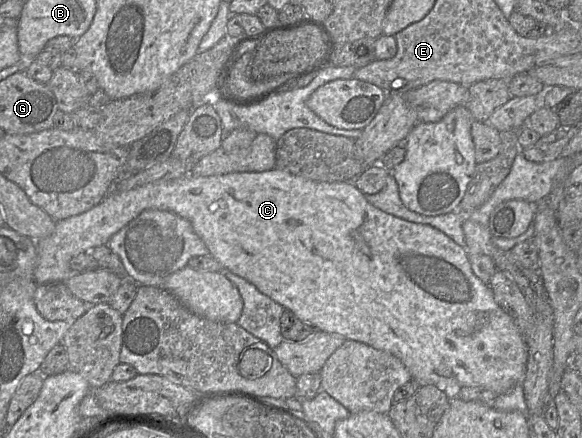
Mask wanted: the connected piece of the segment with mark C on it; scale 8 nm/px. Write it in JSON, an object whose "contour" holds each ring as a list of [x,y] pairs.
{"contour":[[[273,168],[263,172],[232,172],[207,177],[185,175],[174,180],[148,183],[127,191],[111,190],[91,209],[57,221],[54,231],[49,236],[36,241],[37,263],[33,274],[34,281],[37,285],[64,283],[73,275],[70,267],[73,257],[90,252],[100,245],[106,245],[111,236],[144,210],[150,209],[170,211],[187,219],[196,234],[206,244],[209,255],[225,269],[252,283],[261,293],[293,312],[300,320],[318,331],[340,334],[348,340],[359,341],[395,355],[408,368],[412,380],[421,386],[433,385],[448,394],[450,398],[458,397],[462,387],[485,388],[500,395],[516,385],[522,385],[526,377],[529,353],[524,335],[512,316],[497,304],[490,286],[484,284],[473,273],[467,250],[431,226],[408,222],[379,210],[369,203],[365,194],[350,181],[317,182]]]}

